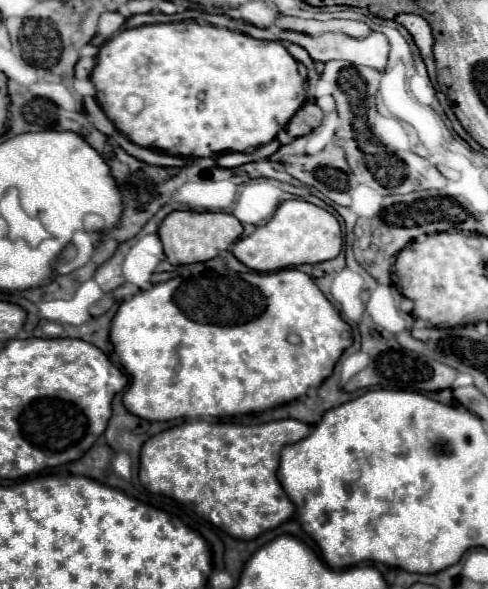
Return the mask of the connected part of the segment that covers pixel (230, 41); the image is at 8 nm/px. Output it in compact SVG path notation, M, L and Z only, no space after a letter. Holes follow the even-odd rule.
M195 22L149 24L115 34L99 48L91 80L97 88L99 106L131 142L191 158L221 152L253 152L269 144L305 102L305 82L297 72L295 58L281 42L255 40L241 32ZM199 92L205 92L203 100L197 98ZM127 96L139 96L143 110L131 114L123 106Z

